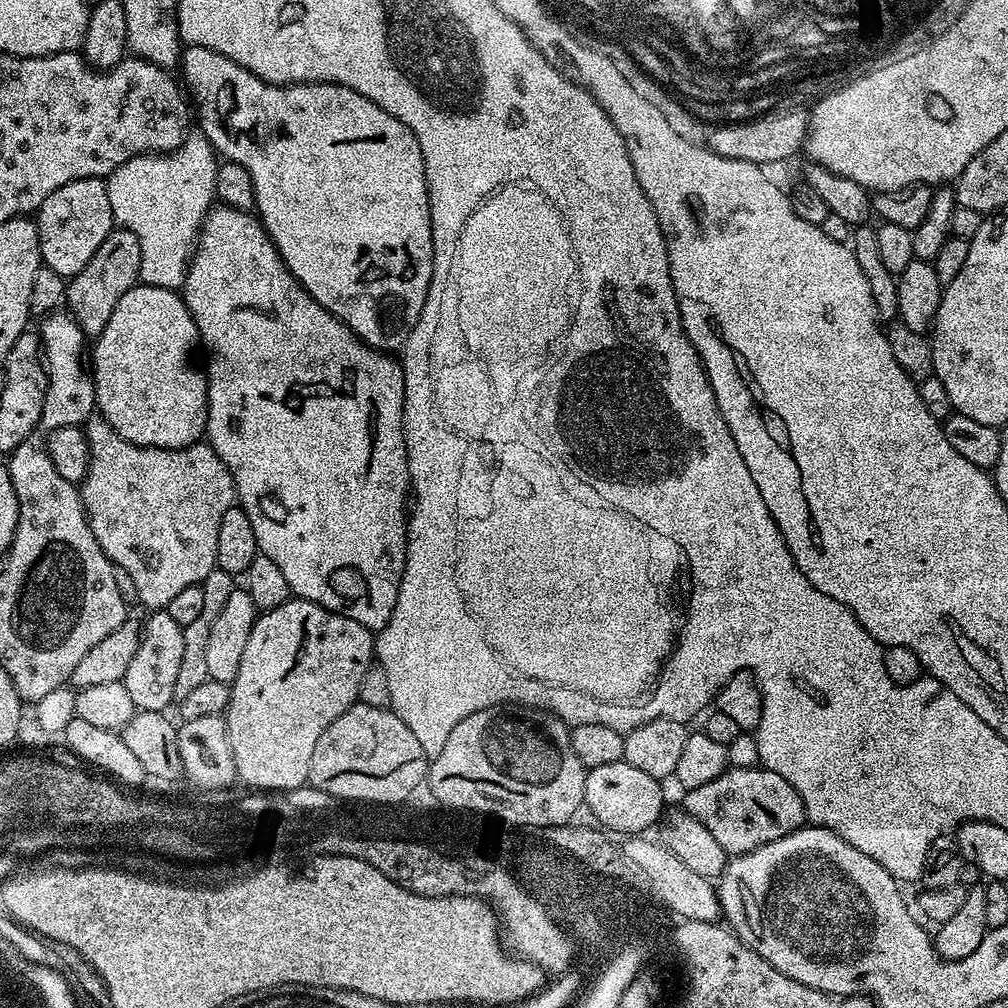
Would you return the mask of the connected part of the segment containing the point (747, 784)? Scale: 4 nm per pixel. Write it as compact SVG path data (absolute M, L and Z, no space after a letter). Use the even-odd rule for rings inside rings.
M763 766L755 767L729 767L727 772L714 778L714 782L689 788L683 793L683 811L702 822L702 826L714 834L718 846L722 846L722 850L732 856L741 856L743 852L754 850L766 842L774 842L806 824L798 790L794 790L794 786L790 786L782 774L774 774Z

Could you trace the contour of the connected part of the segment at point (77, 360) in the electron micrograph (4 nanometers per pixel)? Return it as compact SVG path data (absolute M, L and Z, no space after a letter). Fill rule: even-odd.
M64 310L48 313L38 328L40 347L44 357L44 372L48 375L46 402L42 410L40 428L45 433L56 428L80 426L93 415L96 395L89 369L86 367L86 337L76 319Z

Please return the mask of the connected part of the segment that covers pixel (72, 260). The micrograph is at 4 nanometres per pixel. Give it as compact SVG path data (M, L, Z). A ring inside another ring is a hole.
M98 176L66 182L40 203L34 219L43 267L65 278L76 276L114 231L107 183Z

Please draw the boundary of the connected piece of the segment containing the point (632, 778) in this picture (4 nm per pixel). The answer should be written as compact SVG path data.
M626 761L610 762L610 766L587 769L586 790L583 807L593 816L601 829L632 838L635 832L644 834L648 827L655 825L666 811L661 781L650 778L650 774L630 766Z

